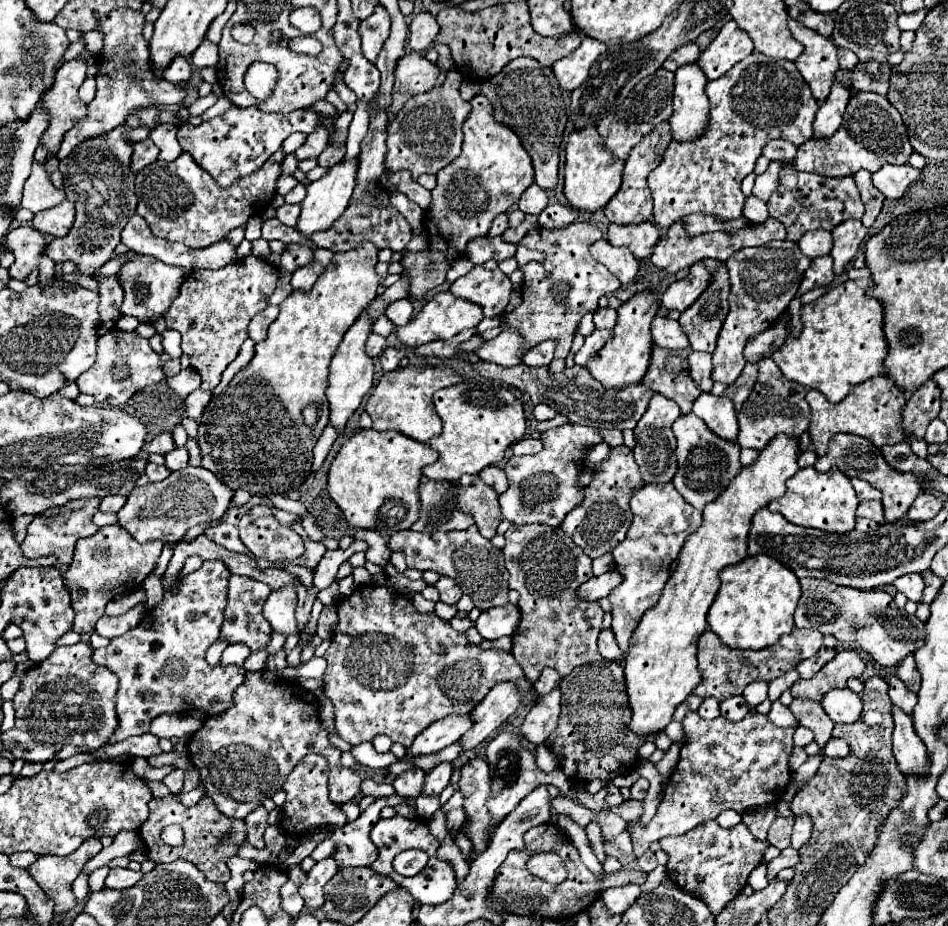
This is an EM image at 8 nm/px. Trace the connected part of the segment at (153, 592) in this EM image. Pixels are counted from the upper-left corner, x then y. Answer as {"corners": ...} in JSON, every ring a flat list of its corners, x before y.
{"corners":[[149,575,143,583,145,591,147,591,147,603,149,607,155,607,157,603,161,603,161,595,163,595,163,585,161,585,161,579,157,575]]}

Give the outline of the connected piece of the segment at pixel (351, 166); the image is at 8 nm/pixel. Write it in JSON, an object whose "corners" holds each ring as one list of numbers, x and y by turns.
{"corners":[[345,159,333,167,329,167,329,171,313,181,307,187,307,197,301,201,301,215,299,215,299,223,297,223,297,231,303,237,309,237,317,231,325,231,333,225,333,221,347,209,349,199,353,195,353,187,355,187,355,177,357,177,357,167,359,167,359,159]]}

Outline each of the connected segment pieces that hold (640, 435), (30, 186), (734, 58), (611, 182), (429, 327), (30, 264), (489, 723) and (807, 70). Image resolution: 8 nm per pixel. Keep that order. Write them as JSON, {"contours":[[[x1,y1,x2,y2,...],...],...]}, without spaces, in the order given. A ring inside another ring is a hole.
{"contours":[[[653,395,649,409,645,415,639,419,635,427,635,463,639,465,641,477,645,483,669,483,677,471,677,457,675,457,675,435,671,431,673,421,679,417,679,407,677,403,665,399,663,395]],[[47,157,43,163,34,161,31,175,29,175,29,179,25,181,25,189,23,189,23,201,21,201,21,205,23,205,25,209,33,211,33,213,39,213,39,211,43,211,43,209,51,209,51,207,59,205,61,201,65,201,65,193,63,193,63,189,55,189,55,187,49,183,49,175,47,175,47,171,45,171,45,163,48,158,49,157]],[[727,21,711,45,701,53,699,67,709,81,725,75,735,63,753,53,753,41,735,23]],[[587,125,569,135,565,147,565,197,575,209,597,211,603,209,615,191,621,187,623,161,615,157,603,143,595,125]],[[439,291,433,297,433,301,423,305,423,309,419,311,419,315,413,321,409,321,407,325,397,329,397,337,407,347,419,347,419,345,425,345,429,341,449,339,449,337,457,335,459,331,463,331,463,329,477,327,481,319,483,319,483,309,479,305,475,305,471,301,465,301,461,297,455,297,451,291]],[[23,225,23,227,11,229,5,235,1,249,11,251,15,257,13,267,9,267,9,275,13,279,23,281,27,273,39,265,39,255,45,253,45,239,35,227]],[[499,683,499,687,493,687,493,693,489,693,485,701,481,701,473,709,473,725,461,737,463,751,475,749,481,741,485,741,497,727,501,727,517,711,519,703,521,699,513,683]],[[789,17,787,25,793,37,805,45,805,51,799,55,795,65,803,79,809,83,815,99,823,103,823,99,827,99,831,91,833,77,839,71,837,47,829,37,823,37,817,31,801,25,801,21,797,19]]]}

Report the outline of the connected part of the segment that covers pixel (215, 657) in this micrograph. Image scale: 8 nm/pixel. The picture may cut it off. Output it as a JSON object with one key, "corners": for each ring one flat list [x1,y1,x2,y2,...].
{"corners":[[217,639,217,641,207,649,207,663,209,663,209,665,217,665,217,663,219,663,219,657,221,657,225,645,227,645,227,641]]}

